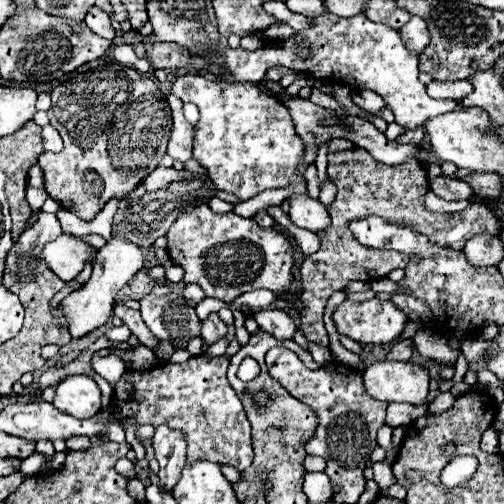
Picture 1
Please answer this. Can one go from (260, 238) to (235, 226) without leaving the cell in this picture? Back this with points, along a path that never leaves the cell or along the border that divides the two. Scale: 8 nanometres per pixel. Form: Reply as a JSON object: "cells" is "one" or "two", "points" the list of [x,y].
{"cells":"one","points":[[245,233]]}

